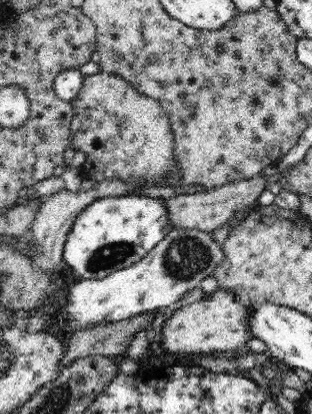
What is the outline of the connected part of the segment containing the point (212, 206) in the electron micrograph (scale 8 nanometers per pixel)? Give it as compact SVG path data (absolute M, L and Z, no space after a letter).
M257 174L251 179L241 179L240 182L228 183L204 193L174 195L172 198L167 198L167 209L173 221L173 228L186 227L203 231L221 228L235 213L258 201L261 193L268 189L265 185L268 178L268 176L260 177L260 174Z

